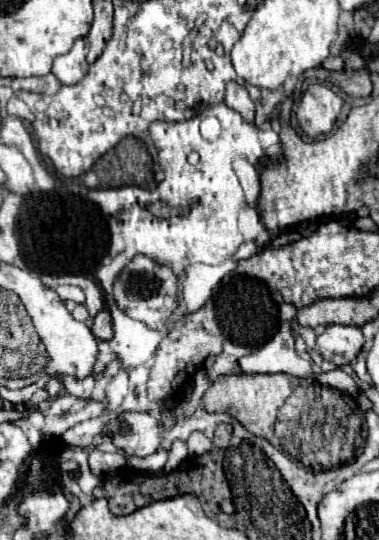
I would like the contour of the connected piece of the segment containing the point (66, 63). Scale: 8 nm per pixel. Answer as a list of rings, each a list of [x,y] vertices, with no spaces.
[[[77,39],[69,53],[59,55],[55,59],[51,73],[63,85],[75,85],[75,83],[79,83],[87,75],[87,71],[89,71],[89,63],[85,61],[85,55],[87,55],[87,45],[85,45],[83,39]]]

